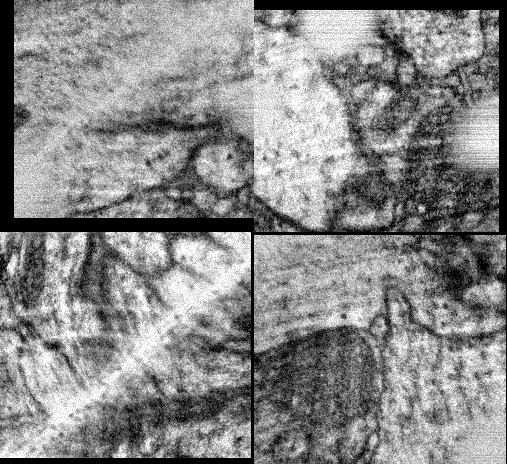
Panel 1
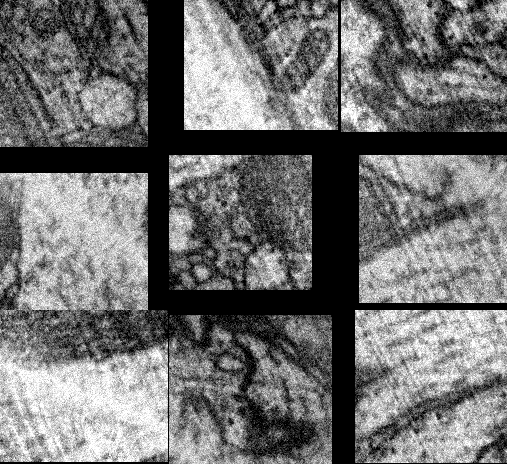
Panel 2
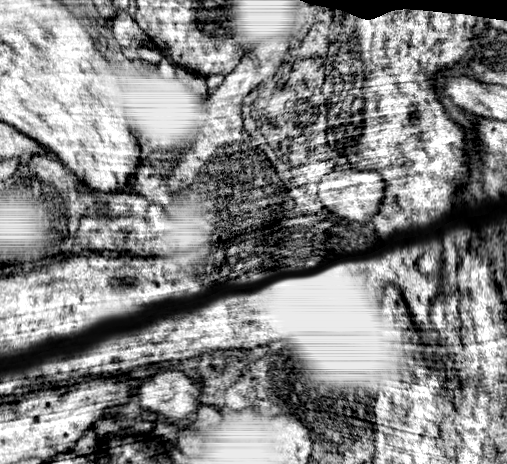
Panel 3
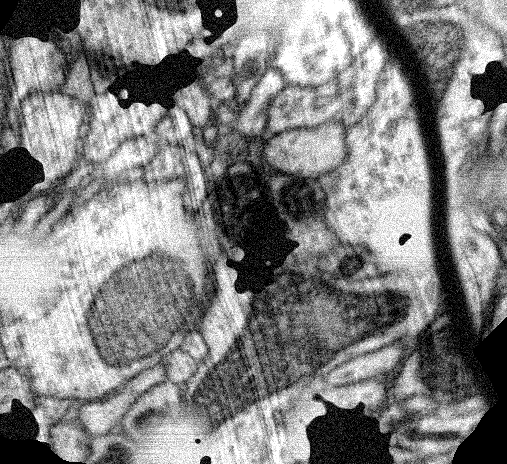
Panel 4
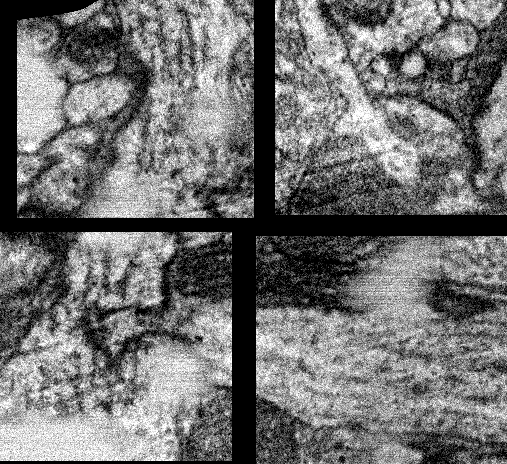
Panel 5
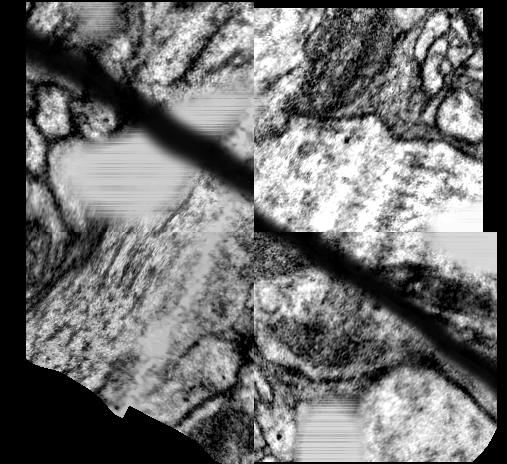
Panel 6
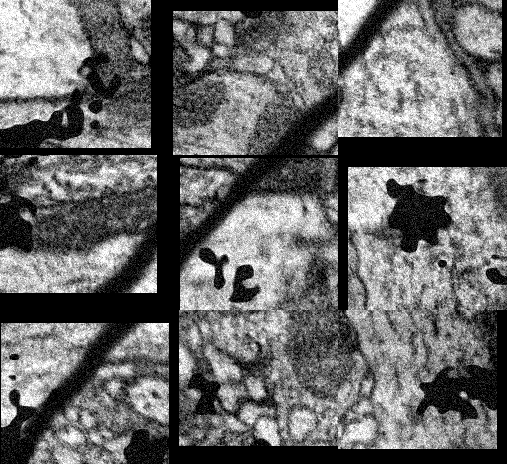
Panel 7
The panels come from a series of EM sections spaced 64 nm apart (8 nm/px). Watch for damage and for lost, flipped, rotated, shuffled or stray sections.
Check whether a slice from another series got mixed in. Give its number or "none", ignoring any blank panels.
4

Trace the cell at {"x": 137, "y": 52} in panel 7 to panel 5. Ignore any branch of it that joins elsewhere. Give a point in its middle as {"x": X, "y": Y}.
{"x": 455, "y": 76}

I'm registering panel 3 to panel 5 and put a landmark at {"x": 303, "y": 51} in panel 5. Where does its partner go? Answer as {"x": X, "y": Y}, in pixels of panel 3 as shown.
{"x": 289, "y": 56}

